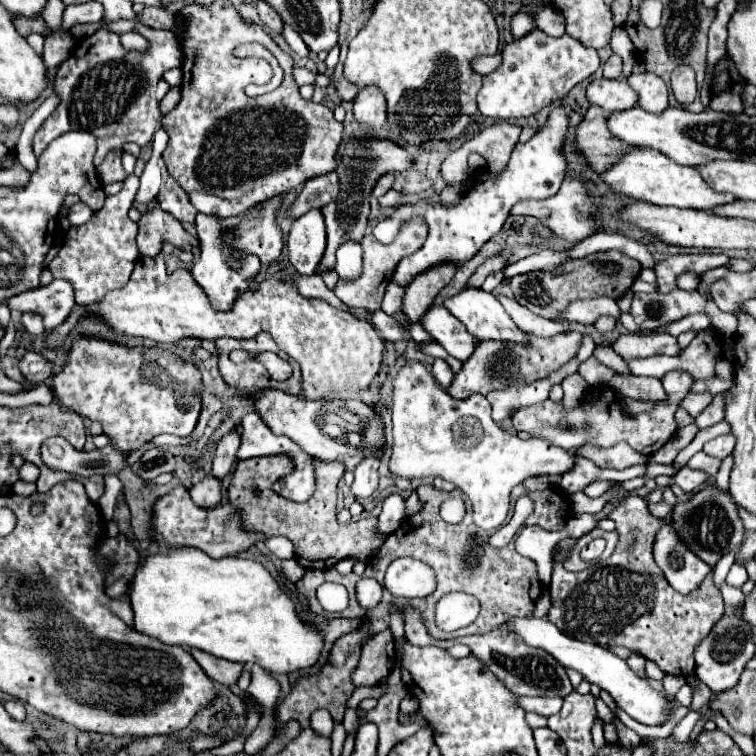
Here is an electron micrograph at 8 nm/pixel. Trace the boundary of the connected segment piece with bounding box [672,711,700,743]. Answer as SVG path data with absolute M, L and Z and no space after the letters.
M690 711L690 713L674 727L672 737L674 737L676 741L680 741L680 743L688 741L688 737L690 737L690 733L692 733L692 729L694 729L694 717L698 719L698 717L700 717L700 711Z

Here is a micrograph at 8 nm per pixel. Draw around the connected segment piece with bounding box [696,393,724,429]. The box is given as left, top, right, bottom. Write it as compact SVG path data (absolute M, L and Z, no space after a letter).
M722 393L716 395L712 399L712 403L696 417L696 425L698 429L706 429L706 427L712 427L716 423L720 423L724 419L724 407L722 407Z

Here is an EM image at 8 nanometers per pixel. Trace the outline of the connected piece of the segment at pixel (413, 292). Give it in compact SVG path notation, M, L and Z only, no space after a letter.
M440 263L424 273L416 275L416 279L406 287L404 295L404 313L408 321L420 321L422 313L434 303L434 297L440 293L444 285L450 283L450 279L456 273L454 263Z

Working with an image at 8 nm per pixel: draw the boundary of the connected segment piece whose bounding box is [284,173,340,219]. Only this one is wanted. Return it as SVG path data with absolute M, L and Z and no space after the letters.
M336 173L322 175L318 179L310 179L310 183L304 185L304 189L298 193L296 201L286 209L284 215L288 219L298 219L300 215L304 215L306 211L314 207L324 207L336 201L338 191L340 191L340 179Z

